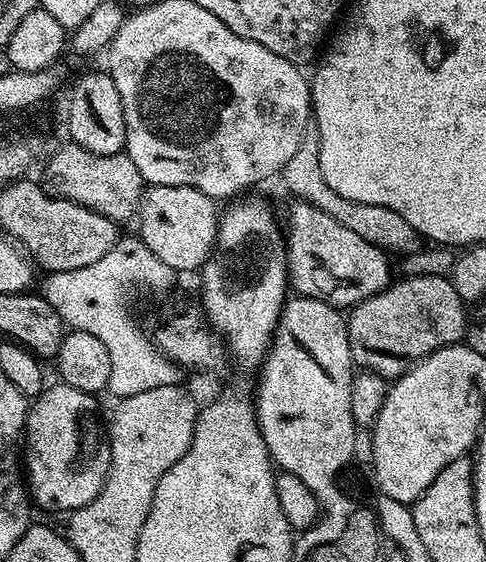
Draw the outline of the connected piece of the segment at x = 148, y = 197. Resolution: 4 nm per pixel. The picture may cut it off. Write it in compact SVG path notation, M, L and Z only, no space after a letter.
M148 186L140 202L138 236L162 260L177 272L199 271L208 261L218 229L217 199L198 192L198 188L185 186Z

